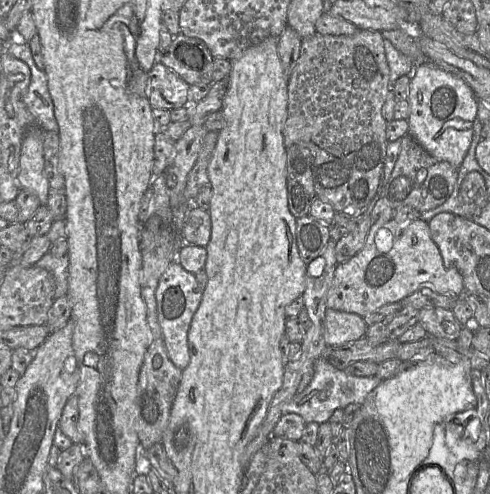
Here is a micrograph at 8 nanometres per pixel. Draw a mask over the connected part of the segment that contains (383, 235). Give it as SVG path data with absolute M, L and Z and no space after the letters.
M392 219L373 223L364 248L349 261L337 265L326 304L329 309L364 317L384 305L401 302L422 288L459 297L465 292L458 270L445 267L439 248L431 238L429 224L420 219L402 223Z

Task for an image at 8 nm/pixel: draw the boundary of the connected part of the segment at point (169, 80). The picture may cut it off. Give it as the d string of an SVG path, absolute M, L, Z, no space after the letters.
M156 62L150 72L146 86L146 97L152 108L177 109L188 101L188 85L162 62Z

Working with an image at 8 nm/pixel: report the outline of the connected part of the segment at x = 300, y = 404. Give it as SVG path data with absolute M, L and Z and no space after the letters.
M323 357L314 365L314 375L308 386L290 402L282 407L282 414L295 413L300 415L306 424L322 424L329 421L336 409L344 409L350 404L362 404L367 395L375 389L382 380L377 376L358 377L332 366Z

